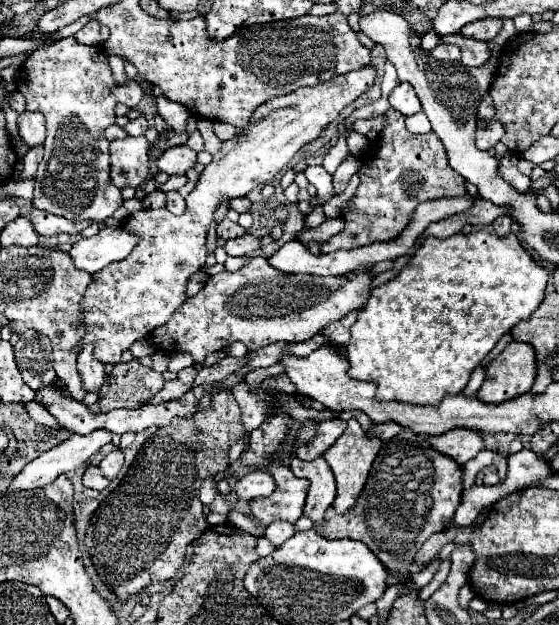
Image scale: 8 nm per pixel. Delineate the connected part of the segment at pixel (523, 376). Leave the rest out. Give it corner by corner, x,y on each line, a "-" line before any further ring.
511,342
489,366
477,398
485,404
503,404
531,390
535,380
535,354
529,344

